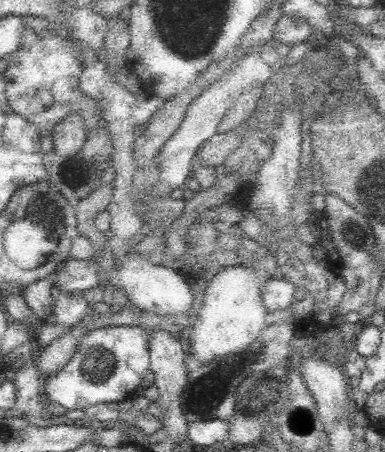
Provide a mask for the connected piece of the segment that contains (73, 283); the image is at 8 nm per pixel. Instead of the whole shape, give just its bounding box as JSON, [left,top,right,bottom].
[56,258,99,293]

